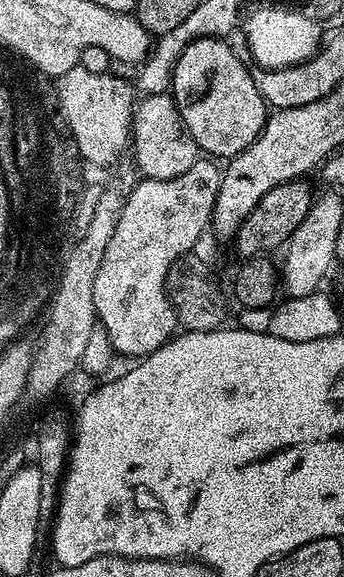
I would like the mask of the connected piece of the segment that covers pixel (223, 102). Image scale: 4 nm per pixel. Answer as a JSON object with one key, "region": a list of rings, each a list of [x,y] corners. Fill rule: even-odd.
{"region":[[[196,38],[187,44],[173,69],[171,87],[173,103],[180,108],[181,118],[198,151],[217,160],[228,160],[243,153],[261,135],[267,117],[265,97],[255,80],[251,80],[248,65],[244,61],[241,63],[240,56],[229,44],[219,38]],[[185,74],[209,74],[205,91],[198,98],[191,99],[186,106]]]}

